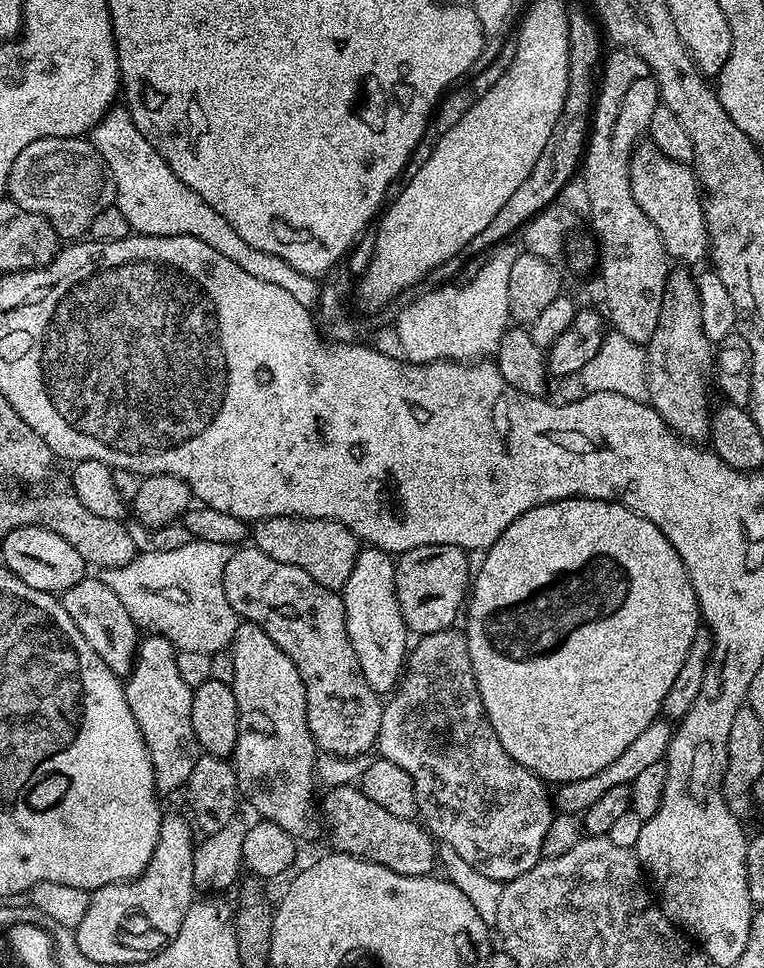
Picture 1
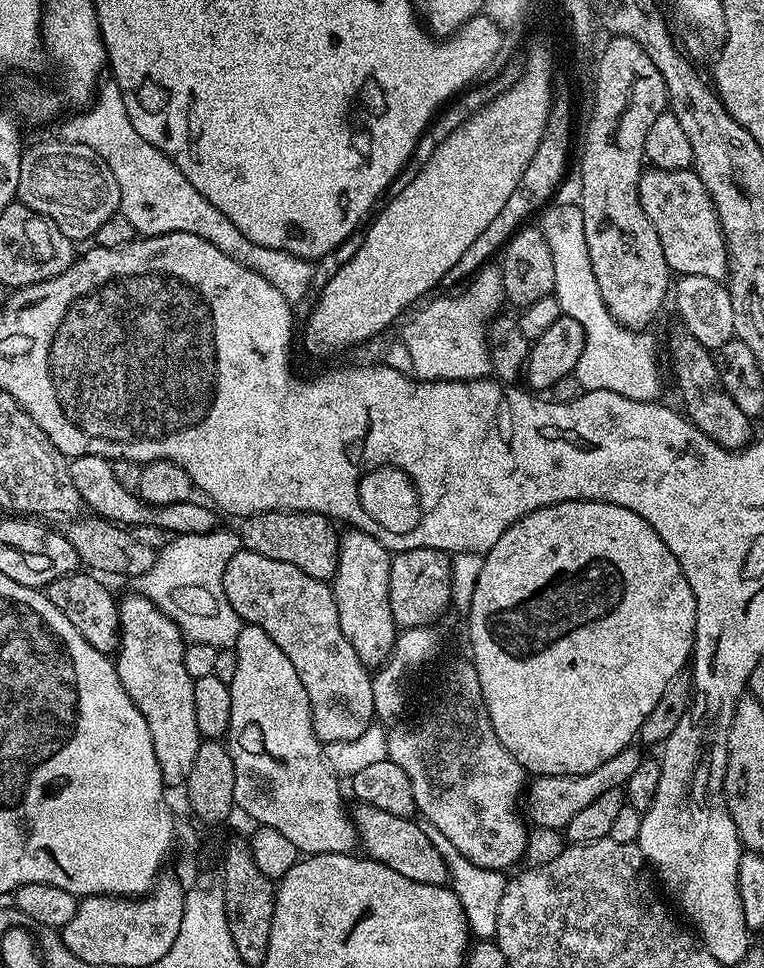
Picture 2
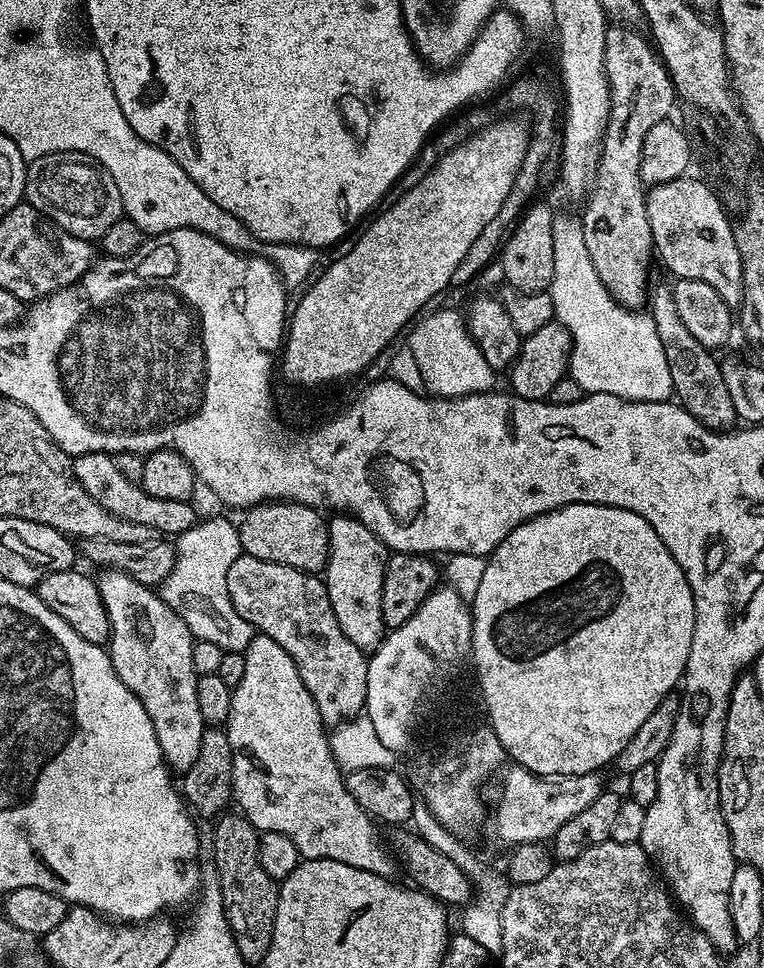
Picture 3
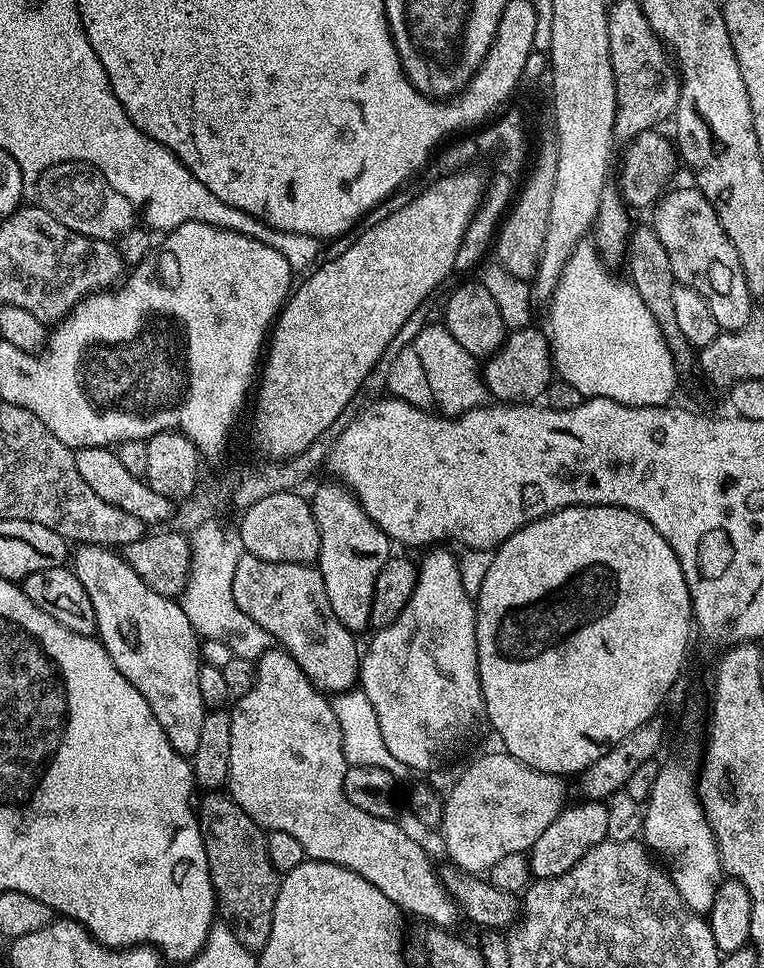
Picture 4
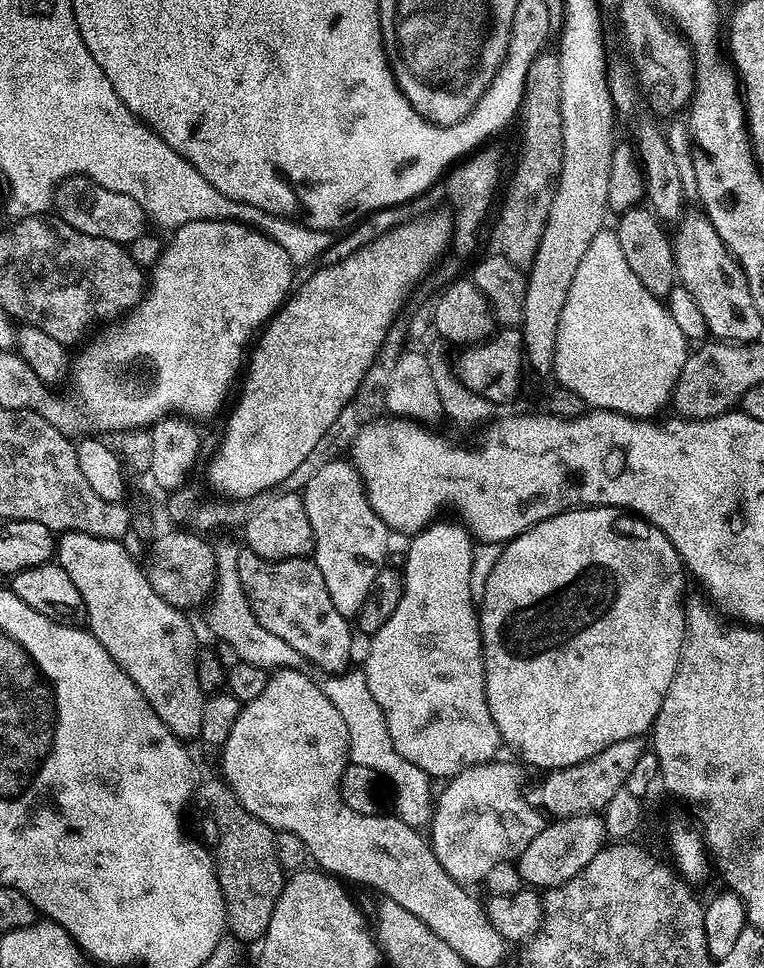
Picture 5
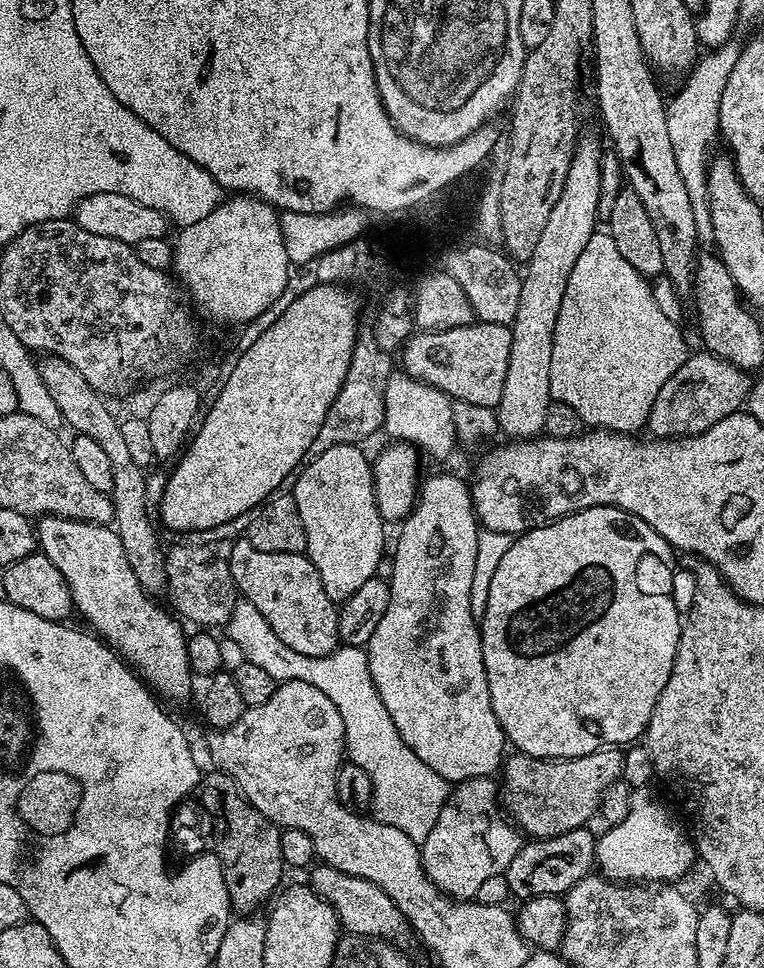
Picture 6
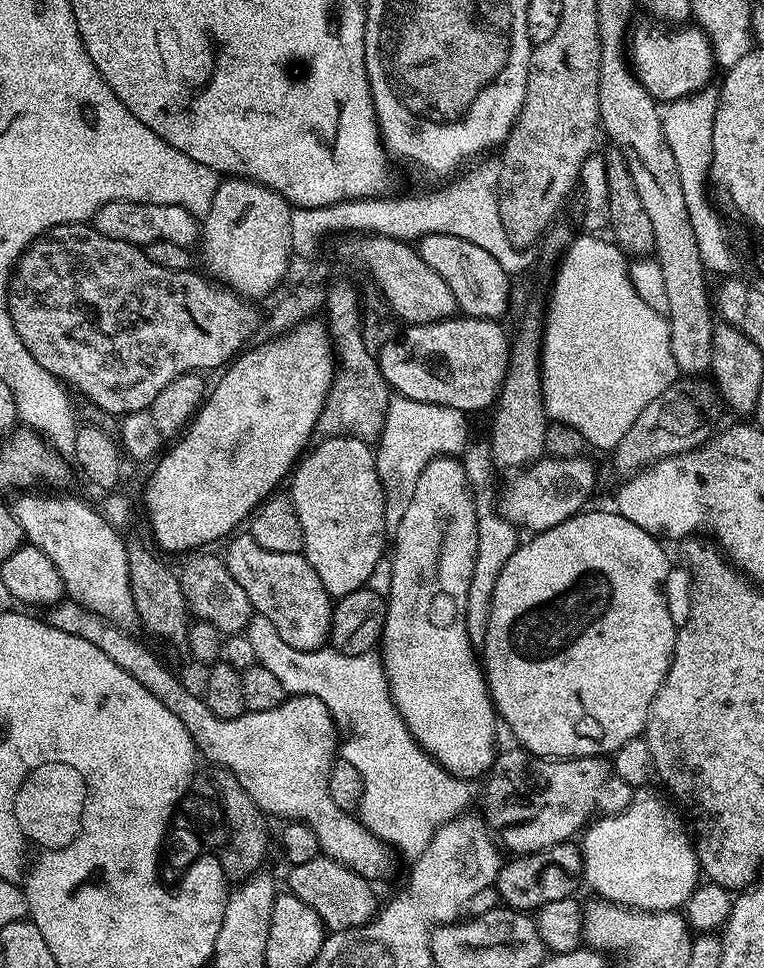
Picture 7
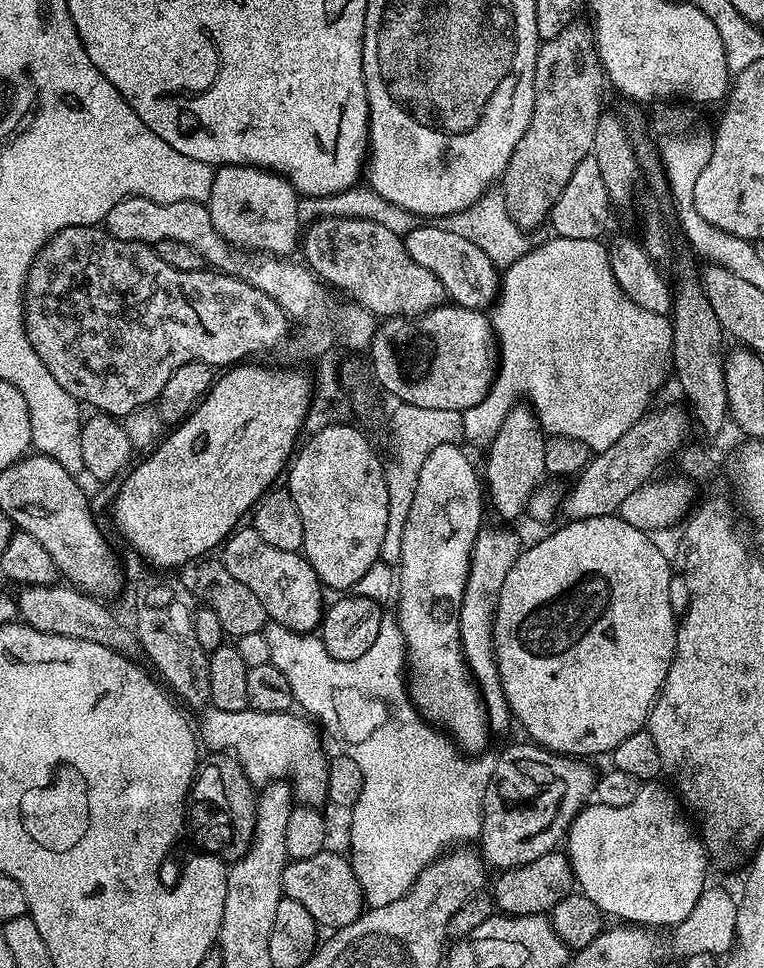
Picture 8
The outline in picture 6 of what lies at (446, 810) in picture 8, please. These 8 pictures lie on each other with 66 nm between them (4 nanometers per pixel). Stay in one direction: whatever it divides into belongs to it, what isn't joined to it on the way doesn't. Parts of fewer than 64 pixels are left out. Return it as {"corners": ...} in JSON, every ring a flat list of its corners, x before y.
{"corners":[[237,599,232,616,226,625,226,635,234,638,238,642,238,647,242,649,245,661,254,666,262,666,270,678,278,682,286,680,297,680,298,682,310,682,310,686,318,686,330,702,334,702,334,707,338,709,338,714,342,714,344,723,344,747,346,756,351,763,362,766,366,774,370,774,372,783,372,807,371,815,382,821,386,826,394,826,394,830,402,830,412,840,422,842,426,834,434,827,434,822,438,822,438,814,442,806,448,801,450,795,450,785,447,780,442,778,442,774,434,774,406,742,402,742,402,734,398,734,398,726,386,714,386,706,382,706,382,698,378,698,378,690,370,678,368,669,368,654,364,648,350,648,341,646,328,656,311,656,310,654,298,654,298,650,290,650,274,630,270,630,270,622,258,614,258,609,249,600]]}

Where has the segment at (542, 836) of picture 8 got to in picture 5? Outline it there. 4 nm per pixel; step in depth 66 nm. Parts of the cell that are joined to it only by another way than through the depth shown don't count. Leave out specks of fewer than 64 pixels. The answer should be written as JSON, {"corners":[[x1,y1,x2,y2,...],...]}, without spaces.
{"corners":[[640,738,614,742,614,746,606,746,606,750,594,754,594,758,586,758,574,766,551,769,545,780,533,786,532,792,530,788,526,799,533,808,543,810,552,818,603,813,606,802,610,802,610,798,625,787,630,770,634,770,635,763,642,758,645,750,645,741]]}

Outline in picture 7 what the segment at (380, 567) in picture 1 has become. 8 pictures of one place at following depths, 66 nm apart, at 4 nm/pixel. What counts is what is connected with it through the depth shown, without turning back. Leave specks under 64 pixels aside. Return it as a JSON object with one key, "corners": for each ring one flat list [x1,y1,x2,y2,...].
{"corners":[[340,436,321,439,317,444,317,448,312,453,309,451,291,473,290,499,298,514,298,522,302,522,302,554,310,562,310,566,314,566,314,574,322,578,322,586,328,595,339,598,365,587,370,574,374,574,374,566,385,559,384,538,387,528,386,518,383,517,384,486,379,480,378,470,375,468,376,453,369,441]]}

